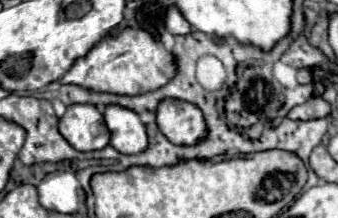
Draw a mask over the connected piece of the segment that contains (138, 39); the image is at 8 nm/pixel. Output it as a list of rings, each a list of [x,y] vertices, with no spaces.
[[[125,29],[119,35],[109,35],[101,39],[85,57],[79,57],[75,65],[65,73],[59,83],[79,85],[83,89],[99,93],[121,93],[121,95],[141,95],[163,87],[175,75],[175,65],[171,53],[155,41],[143,29]]]

